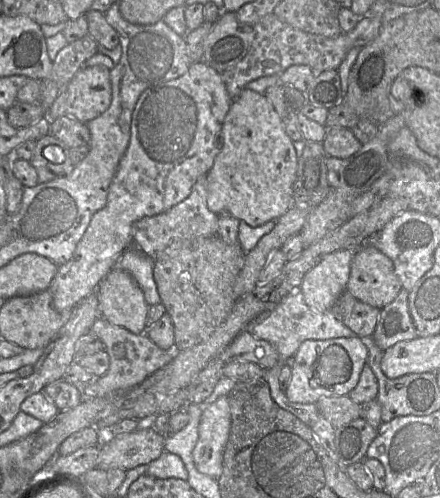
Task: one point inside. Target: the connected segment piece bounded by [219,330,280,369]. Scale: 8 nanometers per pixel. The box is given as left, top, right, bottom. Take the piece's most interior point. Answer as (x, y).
(245, 347)

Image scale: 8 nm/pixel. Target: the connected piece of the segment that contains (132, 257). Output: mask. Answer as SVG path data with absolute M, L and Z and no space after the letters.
M134 246L126 249L118 260L117 267L129 273L144 293L149 306L161 303L153 275L154 260Z

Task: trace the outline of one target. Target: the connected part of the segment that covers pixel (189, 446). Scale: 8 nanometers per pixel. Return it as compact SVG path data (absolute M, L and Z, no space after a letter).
M204 403L188 404L180 410L187 411L190 421L180 431L166 435L165 451L178 455L192 472L194 470L193 449L198 441L199 424L204 410Z

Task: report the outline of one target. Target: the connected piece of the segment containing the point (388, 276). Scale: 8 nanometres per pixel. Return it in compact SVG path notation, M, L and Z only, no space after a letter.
M366 243L354 254L346 291L358 300L382 309L403 289L392 260Z

